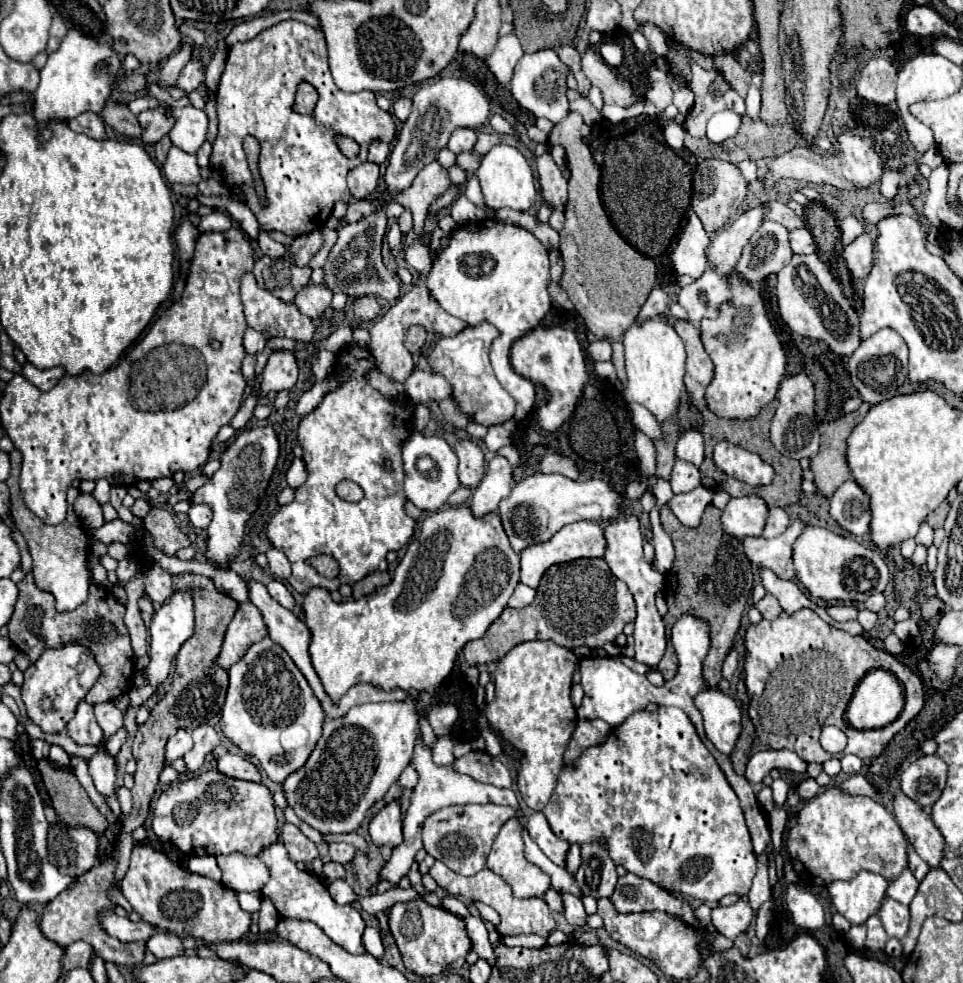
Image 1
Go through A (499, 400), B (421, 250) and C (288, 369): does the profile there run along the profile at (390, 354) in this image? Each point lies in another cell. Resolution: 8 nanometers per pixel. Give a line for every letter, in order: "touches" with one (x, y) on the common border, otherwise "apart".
A: touches (454, 334)
B: touches (420, 273)
C: apart

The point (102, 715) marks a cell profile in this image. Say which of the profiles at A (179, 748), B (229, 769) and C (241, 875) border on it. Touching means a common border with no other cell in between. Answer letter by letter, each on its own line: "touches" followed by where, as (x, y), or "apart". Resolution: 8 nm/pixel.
A: apart
B: apart
C: apart

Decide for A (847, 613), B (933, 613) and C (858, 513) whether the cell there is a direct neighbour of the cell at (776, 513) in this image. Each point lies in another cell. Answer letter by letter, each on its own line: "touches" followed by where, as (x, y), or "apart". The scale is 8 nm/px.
A: apart
B: apart
C: apart

